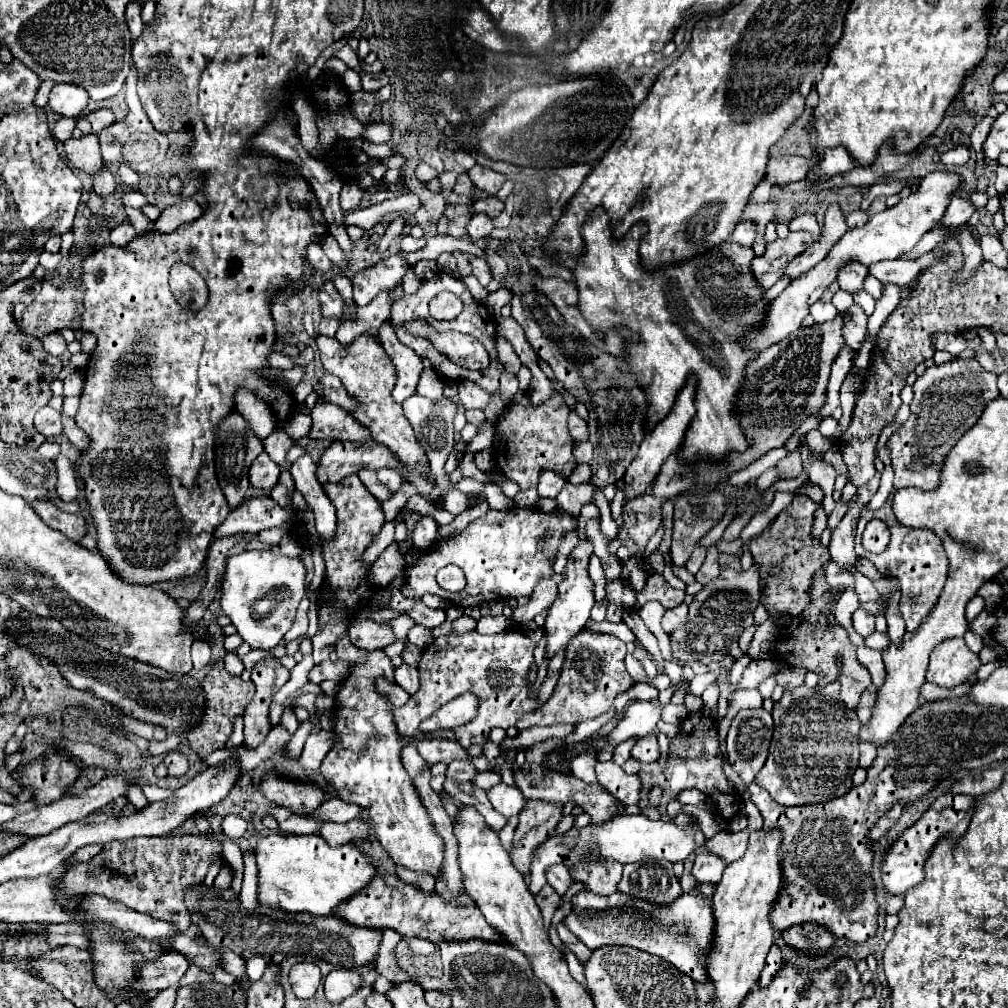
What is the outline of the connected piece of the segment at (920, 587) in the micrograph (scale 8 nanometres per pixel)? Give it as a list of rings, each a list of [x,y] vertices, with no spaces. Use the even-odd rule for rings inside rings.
[[[888,499],[878,511],[870,511],[868,507],[864,507],[862,517],[858,521],[858,529],[856,529],[856,555],[870,559],[878,567],[878,571],[882,571],[888,577],[898,579],[900,591],[902,591],[900,611],[902,611],[902,617],[906,621],[906,629],[916,631],[920,621],[928,615],[928,611],[934,609],[934,605],[938,601],[938,595],[944,587],[946,575],[948,575],[948,557],[942,549],[940,539],[928,529],[910,529],[910,527],[900,525],[898,519],[894,519],[894,511],[892,511],[890,499]],[[872,519],[884,521],[890,529],[890,535],[892,535],[888,547],[878,555],[862,549],[862,531],[868,525],[868,521],[872,521]]]

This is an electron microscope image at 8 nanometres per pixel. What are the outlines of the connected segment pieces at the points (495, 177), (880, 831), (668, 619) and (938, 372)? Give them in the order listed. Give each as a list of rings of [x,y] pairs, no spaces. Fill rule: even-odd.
[[[474,165],[470,171],[468,171],[472,183],[476,189],[484,191],[486,195],[496,195],[500,191],[500,187],[504,185],[506,177],[488,169],[488,167],[482,167],[482,165]]]
[[[894,805],[894,807],[872,827],[872,831],[870,831],[872,841],[878,841],[882,835],[886,835],[886,833],[892,829],[892,825],[898,821],[900,813],[902,813],[902,805]]]
[[[682,603],[682,605],[666,611],[666,615],[662,617],[662,629],[674,631],[676,627],[682,627],[686,623],[686,619],[688,619],[688,605]]]
[[[952,359],[948,363],[928,367],[914,383],[910,419],[890,437],[890,441],[886,445],[892,451],[890,457],[892,457],[892,469],[896,469],[896,477],[894,477],[896,489],[900,489],[900,487],[920,487],[924,491],[936,489],[938,481],[940,481],[940,465],[942,465],[944,457],[956,445],[956,441],[978,421],[978,417],[986,409],[988,401],[996,399],[998,395],[1000,393],[996,387],[996,375],[982,369],[976,359]]]

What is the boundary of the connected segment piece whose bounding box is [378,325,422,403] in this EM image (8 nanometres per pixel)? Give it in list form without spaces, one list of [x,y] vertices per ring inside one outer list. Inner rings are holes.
[[[382,325],[378,329],[378,341],[386,349],[386,353],[392,357],[392,363],[396,367],[398,383],[392,391],[392,397],[396,403],[402,403],[404,399],[408,399],[410,395],[416,393],[416,385],[418,385],[418,379],[422,373],[422,359],[410,347],[404,347],[396,339],[394,329],[388,325]]]

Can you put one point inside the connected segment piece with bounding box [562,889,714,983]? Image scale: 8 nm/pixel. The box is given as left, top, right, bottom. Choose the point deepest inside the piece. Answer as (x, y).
(681, 932)

